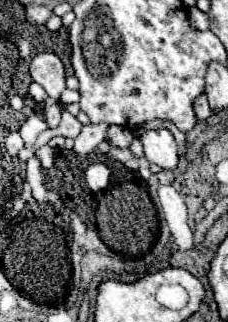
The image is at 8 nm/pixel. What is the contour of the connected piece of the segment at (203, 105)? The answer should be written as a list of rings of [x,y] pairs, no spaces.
[[[204,94],[196,98],[196,102],[194,102],[194,112],[196,112],[196,120],[198,120],[198,122],[210,118],[212,112],[210,112],[210,106],[208,106],[208,100],[206,100]]]

